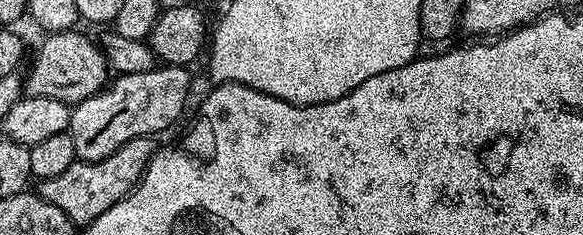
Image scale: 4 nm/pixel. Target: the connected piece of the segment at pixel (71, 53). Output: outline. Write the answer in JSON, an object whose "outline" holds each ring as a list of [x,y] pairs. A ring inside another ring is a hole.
{"outline":[[[79,32],[53,33],[42,38],[44,41],[31,61],[31,70],[25,73],[26,96],[61,99],[61,103],[74,107],[105,88],[109,81],[105,55],[92,38],[90,41]]]}

